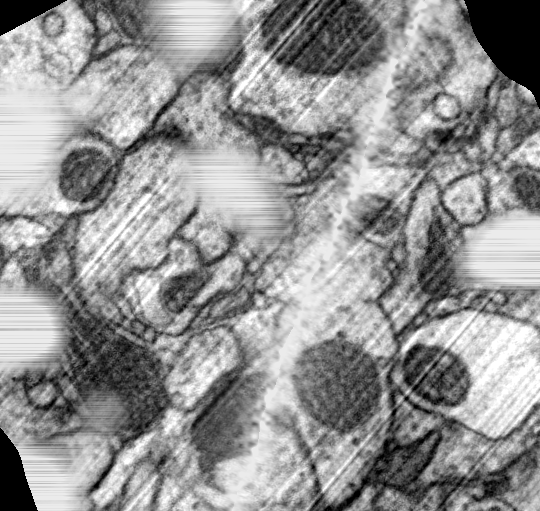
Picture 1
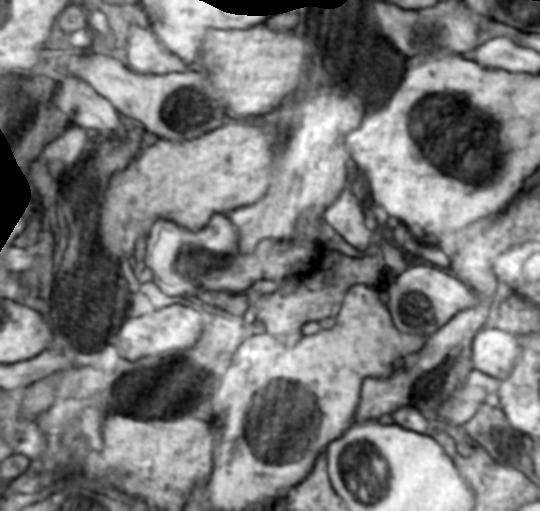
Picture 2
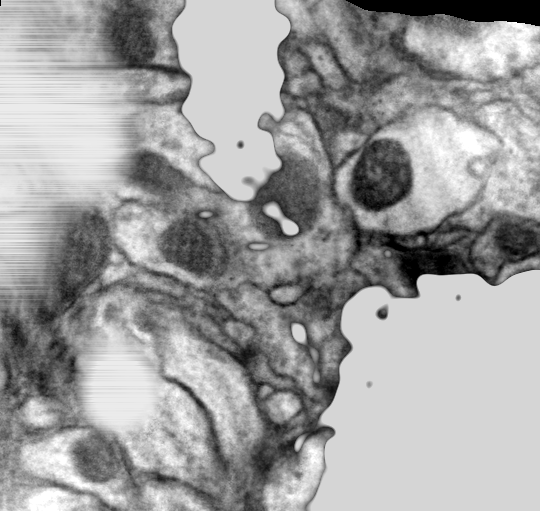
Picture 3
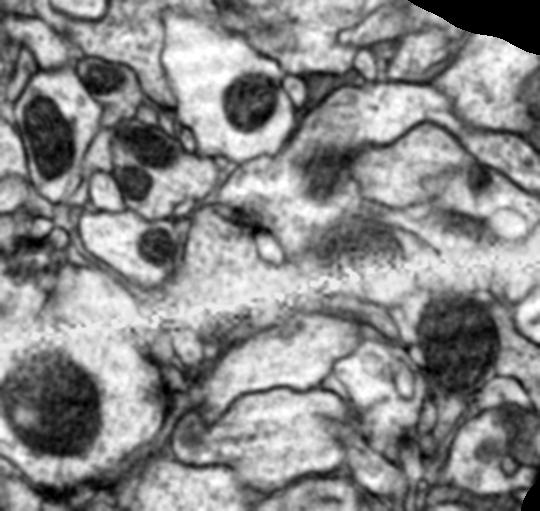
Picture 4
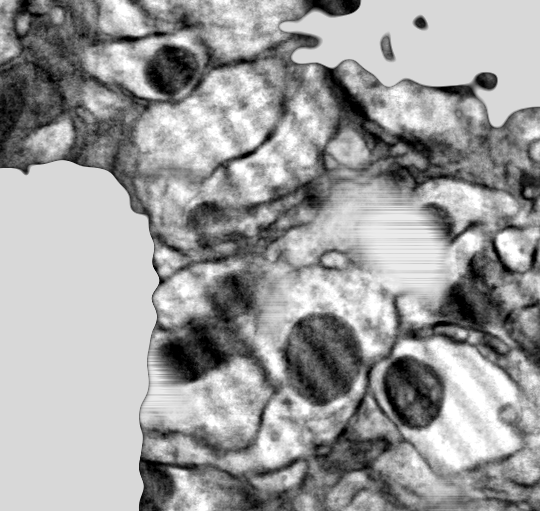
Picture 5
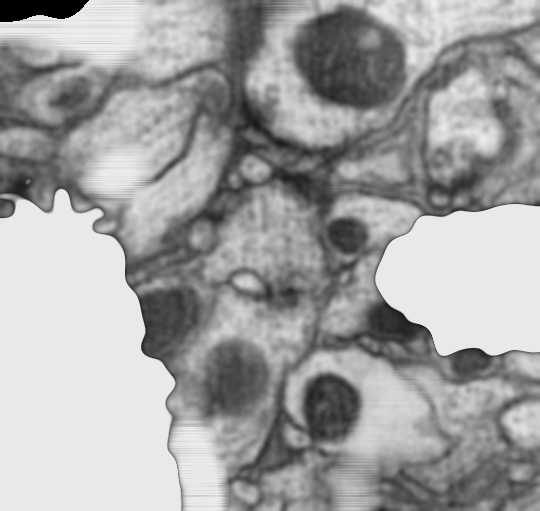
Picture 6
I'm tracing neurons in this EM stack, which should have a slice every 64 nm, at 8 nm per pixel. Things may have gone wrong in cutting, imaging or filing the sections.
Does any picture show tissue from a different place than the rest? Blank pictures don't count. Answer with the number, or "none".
none

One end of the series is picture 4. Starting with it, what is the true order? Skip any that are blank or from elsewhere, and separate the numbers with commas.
4, 6, 3, 5, 1, 2

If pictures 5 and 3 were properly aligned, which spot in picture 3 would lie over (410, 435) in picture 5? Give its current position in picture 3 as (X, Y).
(384, 132)

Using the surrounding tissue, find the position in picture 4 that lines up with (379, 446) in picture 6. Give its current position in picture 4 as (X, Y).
(226, 44)

